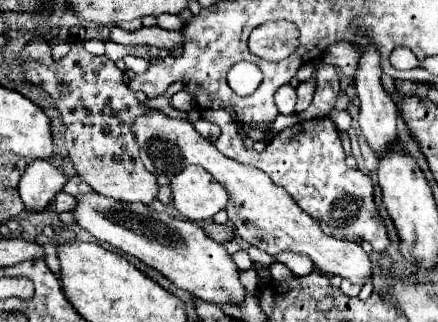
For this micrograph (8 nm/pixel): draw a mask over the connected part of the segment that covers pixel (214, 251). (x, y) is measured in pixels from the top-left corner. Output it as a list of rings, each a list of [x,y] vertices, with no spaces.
[[[85,193],[75,197],[77,205],[71,209],[79,227],[89,231],[99,243],[109,243],[123,253],[137,257],[147,267],[153,267],[177,287],[193,293],[199,299],[211,303],[239,303],[245,297],[245,289],[239,283],[237,267],[225,247],[203,233],[203,229],[191,221],[157,213],[143,203],[123,203],[99,193]]]

